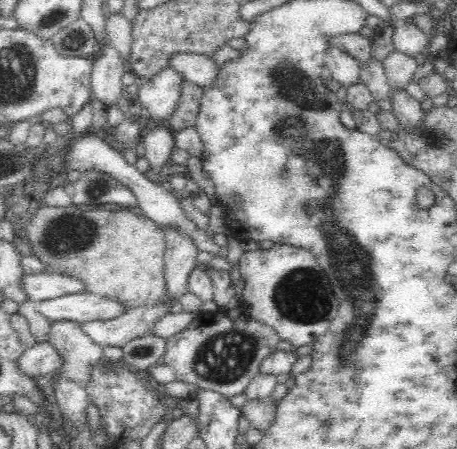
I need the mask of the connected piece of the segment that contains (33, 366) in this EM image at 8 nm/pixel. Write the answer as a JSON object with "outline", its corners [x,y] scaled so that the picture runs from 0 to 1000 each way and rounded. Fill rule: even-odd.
{"outline":[[[107,757],[79,762],[68,775],[57,775],[44,795],[50,829],[77,840],[107,840],[107,829],[129,826],[147,804],[142,788],[129,784],[125,771]]]}

